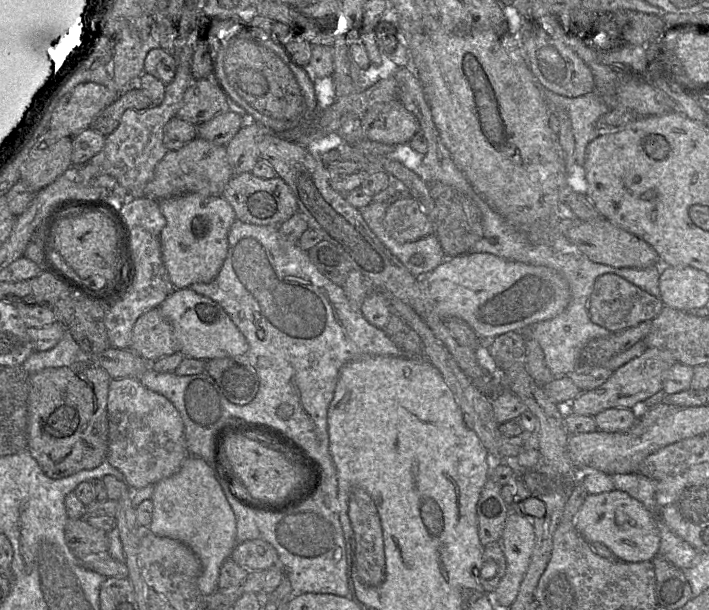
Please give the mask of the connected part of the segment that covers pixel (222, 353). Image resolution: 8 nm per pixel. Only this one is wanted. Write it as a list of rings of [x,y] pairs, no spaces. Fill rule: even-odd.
[[[189,287],[174,289],[158,308],[174,330],[179,351],[187,358],[208,361],[246,355],[249,350],[246,338],[221,305]]]

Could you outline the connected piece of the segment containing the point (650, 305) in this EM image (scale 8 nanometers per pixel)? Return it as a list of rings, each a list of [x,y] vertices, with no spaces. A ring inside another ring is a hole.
[[[611,273],[596,279],[587,303],[591,321],[611,333],[622,331],[646,320],[652,321],[660,314],[663,307],[664,304],[658,297]]]

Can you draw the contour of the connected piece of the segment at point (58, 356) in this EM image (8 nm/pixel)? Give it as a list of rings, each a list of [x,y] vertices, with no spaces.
[[[66,328],[62,339],[56,346],[46,351],[34,351],[21,366],[30,375],[43,369],[71,366],[76,360],[76,355],[80,349],[79,344]]]

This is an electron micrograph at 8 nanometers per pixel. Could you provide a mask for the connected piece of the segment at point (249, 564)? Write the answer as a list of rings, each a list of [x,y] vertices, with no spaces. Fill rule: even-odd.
[[[262,538],[237,543],[230,559],[248,570],[266,571],[271,567],[280,567],[276,549]]]

